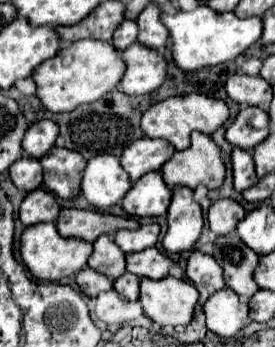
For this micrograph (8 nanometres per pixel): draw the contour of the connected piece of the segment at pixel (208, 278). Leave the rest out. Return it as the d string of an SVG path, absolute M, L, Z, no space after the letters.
M198 249L188 257L186 275L188 275L188 279L192 283L206 285L210 293L214 293L214 291L224 287L220 265L216 265L216 261L210 255L206 255L206 253L198 251Z

